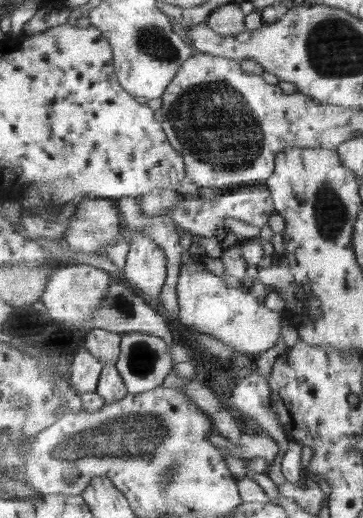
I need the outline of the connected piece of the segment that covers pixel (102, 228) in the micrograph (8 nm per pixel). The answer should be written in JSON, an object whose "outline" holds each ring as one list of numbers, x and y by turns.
{"outline":[[85,199,78,204,78,209,73,213,64,233,64,240,74,252,97,252,104,250,106,254,117,264,117,268,124,270,128,254,130,253,130,243,125,242,125,237,119,234,120,227,124,225,123,216,113,199]]}

